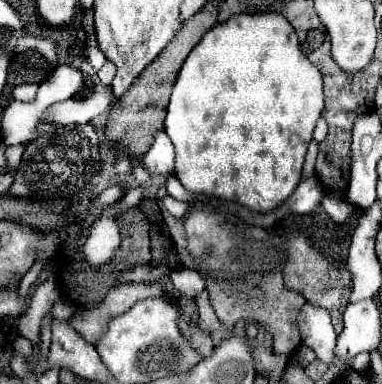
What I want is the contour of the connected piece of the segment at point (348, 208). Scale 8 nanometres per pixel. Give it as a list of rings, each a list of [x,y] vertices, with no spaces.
[[[329,195],[323,197],[321,205],[323,205],[323,209],[327,211],[327,215],[329,215],[335,223],[343,223],[343,221],[347,221],[347,219],[355,213],[355,207],[353,207],[353,205],[349,205],[347,201],[337,201],[337,199],[329,197]]]

